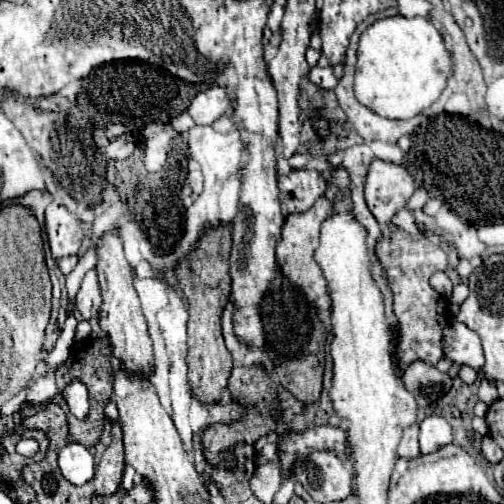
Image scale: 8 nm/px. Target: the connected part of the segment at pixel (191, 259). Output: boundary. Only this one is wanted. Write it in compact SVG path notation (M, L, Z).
M230 227L210 229L202 243L196 245L196 251L190 253L178 267L176 283L184 291L184 297L190 305L190 321L188 321L188 383L190 393L198 397L202 405L222 403L226 399L226 385L232 369L232 355L228 353L220 329L220 315L224 305L230 299L230 273L228 273L228 257L230 257Z

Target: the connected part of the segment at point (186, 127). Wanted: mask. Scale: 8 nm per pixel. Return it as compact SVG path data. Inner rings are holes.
M182 113L182 115L178 115L178 117L174 117L172 121L170 121L170 125L176 129L176 131L180 131L180 133L186 133L186 131L190 131L196 123L192 121L192 117L188 115L188 113Z

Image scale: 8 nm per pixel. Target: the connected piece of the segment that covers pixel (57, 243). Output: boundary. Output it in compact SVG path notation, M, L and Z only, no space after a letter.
M50 203L46 207L46 233L50 239L52 257L56 261L68 255L76 255L84 237L78 219L72 217L70 211L58 203Z

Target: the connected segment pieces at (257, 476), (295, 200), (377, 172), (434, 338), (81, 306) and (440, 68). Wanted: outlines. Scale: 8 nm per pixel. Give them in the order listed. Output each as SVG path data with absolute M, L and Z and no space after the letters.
M270 461L266 465L256 467L252 479L250 479L250 489L262 503L272 503L276 491L280 489L282 483L282 471L278 461Z
M292 169L288 175L278 177L278 191L284 215L304 213L324 195L326 181L318 171Z
M374 159L366 177L366 203L380 225L390 225L392 217L406 207L414 193L414 179L404 165Z
M390 227L376 245L376 255L382 261L390 289L394 293L394 313L398 319L398 359L404 365L414 361L424 361L436 365L442 353L442 329L448 323L448 305L442 295L438 295L428 279L436 271L444 271L448 265L446 253L424 235L410 235L400 227Z
M90 269L84 275L84 281L80 285L80 291L76 297L76 309L88 321L100 313L100 305L102 305L102 295L100 295L100 287L98 287L96 269Z
M386 17L360 37L354 93L364 107L386 119L412 119L440 97L452 67L452 55L442 35L426 17Z

